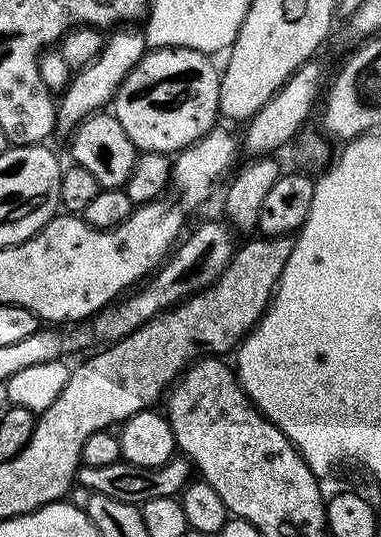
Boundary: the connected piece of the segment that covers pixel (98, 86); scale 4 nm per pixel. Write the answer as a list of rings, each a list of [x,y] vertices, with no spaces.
[[[116,28],[107,35],[104,47],[101,48],[98,57],[86,68],[75,71],[67,89],[59,97],[55,107],[56,116],[55,133],[71,135],[92,114],[99,114],[104,106],[113,101],[126,76],[144,59],[146,53],[145,38],[143,33],[136,28]]]

